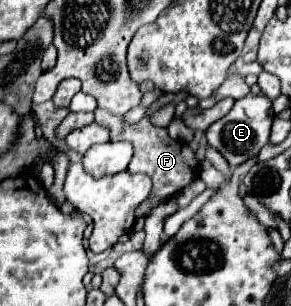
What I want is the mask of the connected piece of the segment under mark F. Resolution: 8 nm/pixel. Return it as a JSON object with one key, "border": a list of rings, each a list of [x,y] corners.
{"border":[[[96,109],[94,115],[96,115],[98,125],[110,129],[110,141],[128,141],[128,143],[132,143],[134,155],[132,155],[132,161],[128,165],[128,173],[144,173],[152,179],[152,191],[146,197],[146,201],[142,201],[142,205],[138,205],[136,217],[150,215],[150,211],[156,209],[162,199],[176,195],[194,177],[198,177],[198,165],[196,165],[196,159],[194,159],[194,151],[186,143],[170,139],[166,129],[154,127],[146,117],[140,119],[138,123],[134,123],[134,125],[126,125],[126,123],[122,123],[120,117],[114,117],[114,115],[106,113],[106,109]]]}

